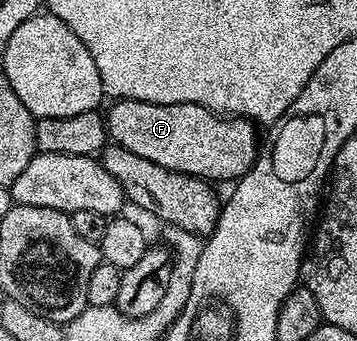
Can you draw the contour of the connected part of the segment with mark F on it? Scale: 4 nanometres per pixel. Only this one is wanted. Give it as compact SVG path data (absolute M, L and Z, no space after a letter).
M113 100L110 103L109 112L104 113L105 126L109 130L109 140L119 145L123 150L131 150L131 154L139 154L139 158L148 158L151 162L155 162L155 166L163 166L163 170L175 170L183 174L191 174L198 176L201 180L210 182L218 182L217 180L229 180L228 182L236 182L241 179L243 174L247 174L247 170L251 170L251 166L257 161L259 155L259 143L257 144L257 132L254 121L243 116L226 116L222 118L218 113L207 110L198 104L152 104L146 100Z

